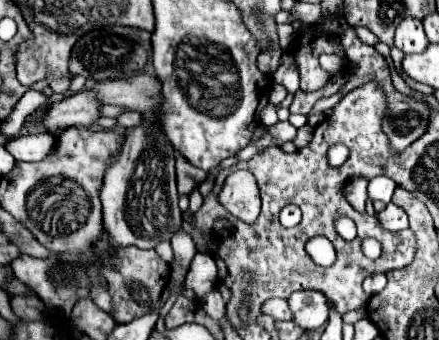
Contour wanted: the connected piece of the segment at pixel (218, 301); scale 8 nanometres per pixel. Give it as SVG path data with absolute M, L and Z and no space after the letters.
M212 290L210 294L206 294L206 298L204 298L202 302L204 302L206 314L208 314L210 318L214 318L216 322L220 322L222 316L224 316L224 312L226 312L226 304L224 304L220 292L218 292L218 290Z

